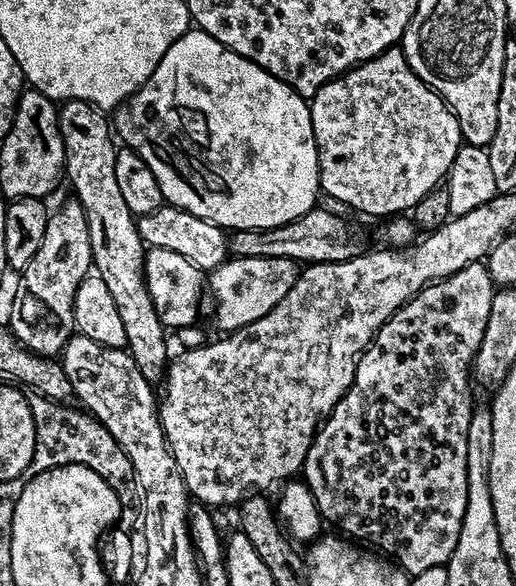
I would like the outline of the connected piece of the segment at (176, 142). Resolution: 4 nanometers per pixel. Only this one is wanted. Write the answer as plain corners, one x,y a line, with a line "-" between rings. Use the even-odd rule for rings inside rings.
192,28
174,39
169,52
161,56
161,64
157,64
153,76
149,76
149,80
136,94
131,94
122,105
116,107
113,117
113,128
118,139
121,142
125,141
122,143
134,150
137,156
141,156
149,172
157,176
157,184
163,193
164,203
181,208
185,212
193,212
193,216
201,216
201,220
209,220
228,232
245,228
268,230
284,226
305,216
305,212
316,209
318,202
315,201
321,198
319,149
313,136
313,120
308,99
303,98
293,88
289,88
289,84
277,80
277,76
265,72
265,68
253,64
253,60
245,60
245,56
225,48
225,44
221,44
201,29

